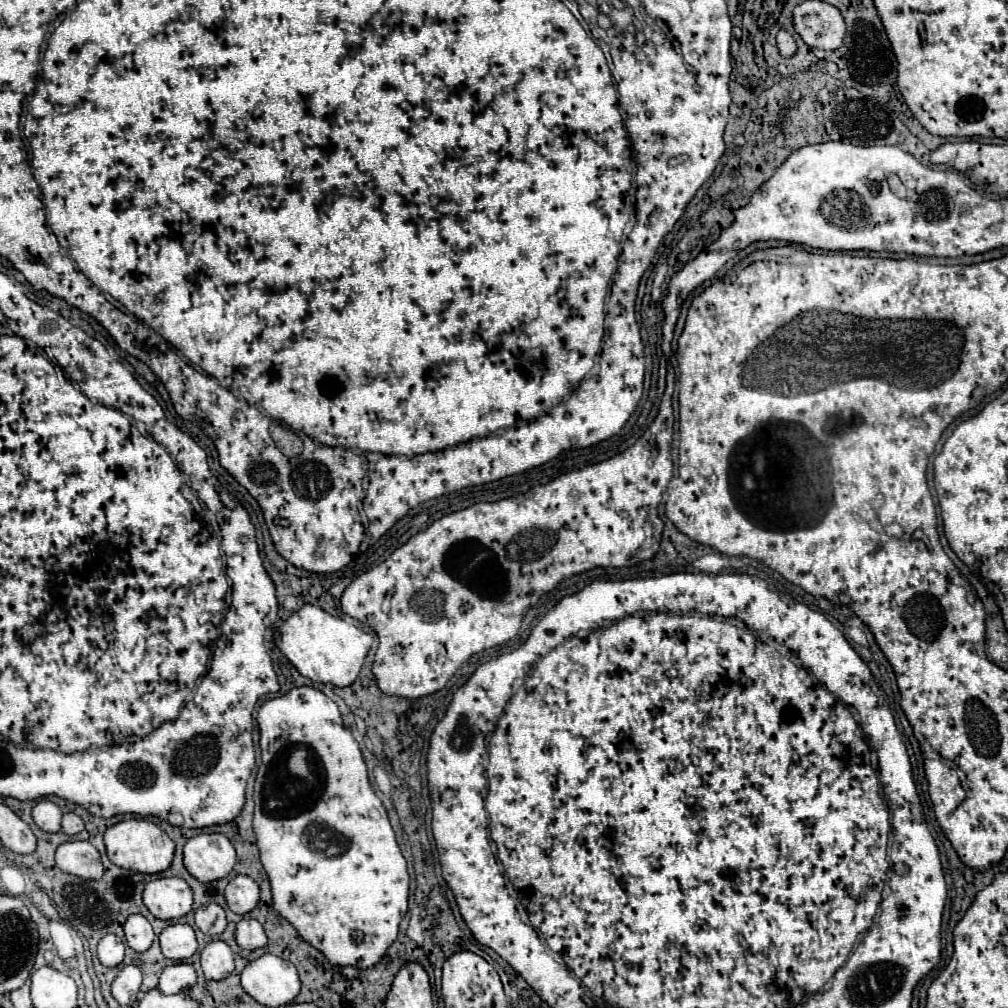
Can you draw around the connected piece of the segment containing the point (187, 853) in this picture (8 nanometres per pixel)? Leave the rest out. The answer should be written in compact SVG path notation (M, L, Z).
M198 834L184 846L184 866L200 882L214 882L234 868L236 852L224 834Z

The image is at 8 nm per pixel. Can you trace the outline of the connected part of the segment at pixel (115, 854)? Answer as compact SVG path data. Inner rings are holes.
M128 818L110 826L104 834L104 844L108 850L110 862L142 874L158 874L168 870L174 858L174 848L176 848L172 838L162 828L158 828L154 822L144 818Z

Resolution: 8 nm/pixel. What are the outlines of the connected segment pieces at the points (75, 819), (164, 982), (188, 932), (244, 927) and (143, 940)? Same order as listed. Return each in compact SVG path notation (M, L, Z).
M68 812L68 814L64 814L64 818L62 818L62 830L64 830L68 836L74 836L74 834L78 834L78 832L84 830L84 820L82 820L78 814Z
M178 962L178 964L164 968L158 988L164 994L178 994L178 992L188 992L194 984L196 984L194 966L186 964L186 962Z
M170 924L160 934L162 954L170 960L186 960L198 950L194 928L188 924Z
M244 918L236 924L236 942L244 950L258 950L264 948L268 938L262 924L254 918Z
M134 914L134 916L130 916L126 920L124 934L126 934L128 946L132 950L136 950L136 952L146 952L152 946L152 942L154 942L152 924L142 914Z

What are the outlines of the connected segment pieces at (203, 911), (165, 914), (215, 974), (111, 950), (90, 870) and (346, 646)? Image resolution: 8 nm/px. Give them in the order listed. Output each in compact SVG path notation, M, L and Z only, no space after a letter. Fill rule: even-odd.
M206 904L198 908L194 918L196 918L196 926L210 936L222 934L226 928L226 914L224 914L224 908L218 904Z
M156 878L144 888L146 908L162 920L182 918L192 910L192 888L182 878Z
M222 940L210 942L200 956L202 956L202 970L208 980L222 980L234 972L234 952Z
M106 934L98 944L98 958L104 966L118 966L124 960L124 940L116 934Z
M70 840L58 846L56 864L62 872L74 874L86 880L98 880L104 874L98 850L90 842Z
M306 604L278 626L276 646L302 676L310 678L312 682L346 688L358 678L366 654L372 646L372 636L362 628L324 612L320 606Z

